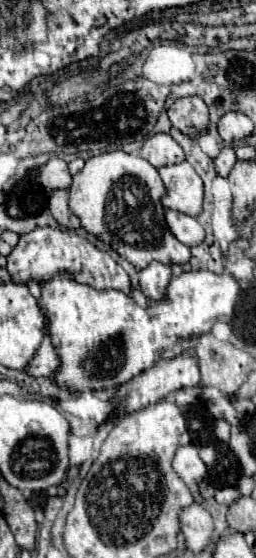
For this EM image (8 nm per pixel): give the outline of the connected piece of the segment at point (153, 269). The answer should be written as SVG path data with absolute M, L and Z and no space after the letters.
M153 261L139 273L139 283L141 291L153 299L153 301L163 301L165 299L165 289L171 281L171 269L165 267L163 263Z

